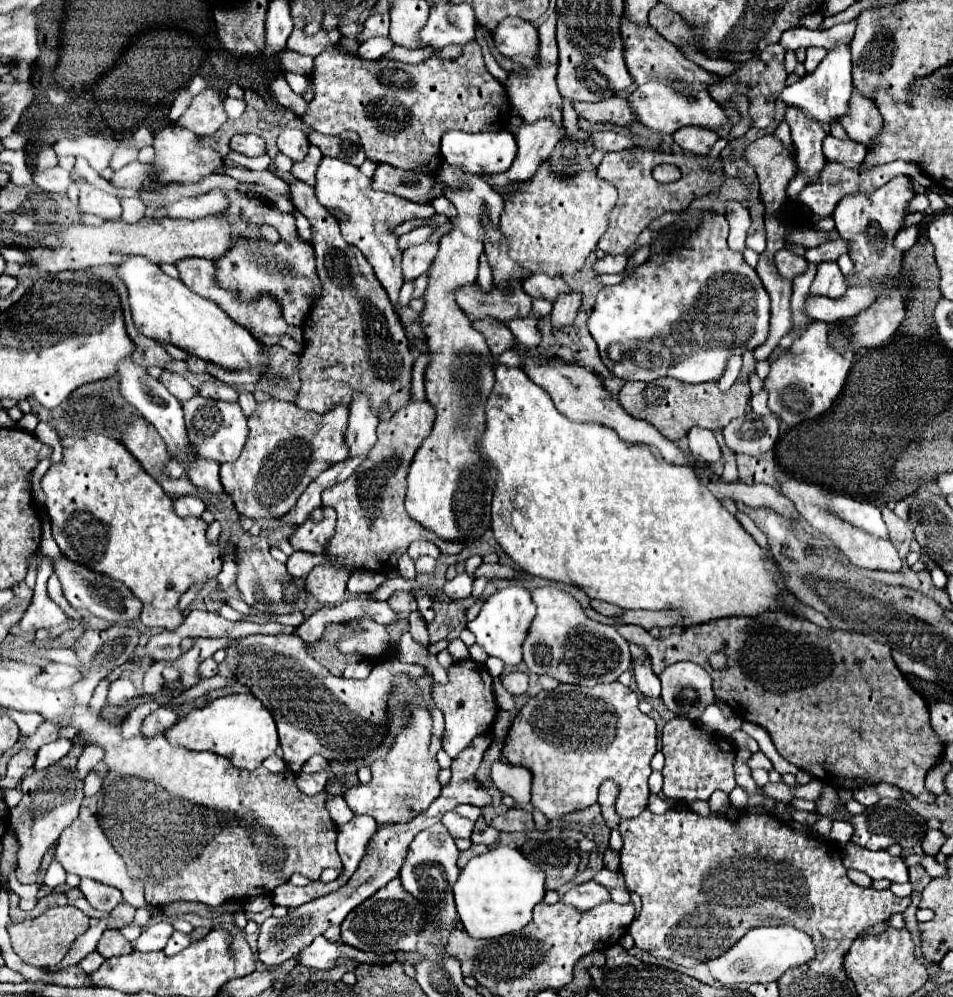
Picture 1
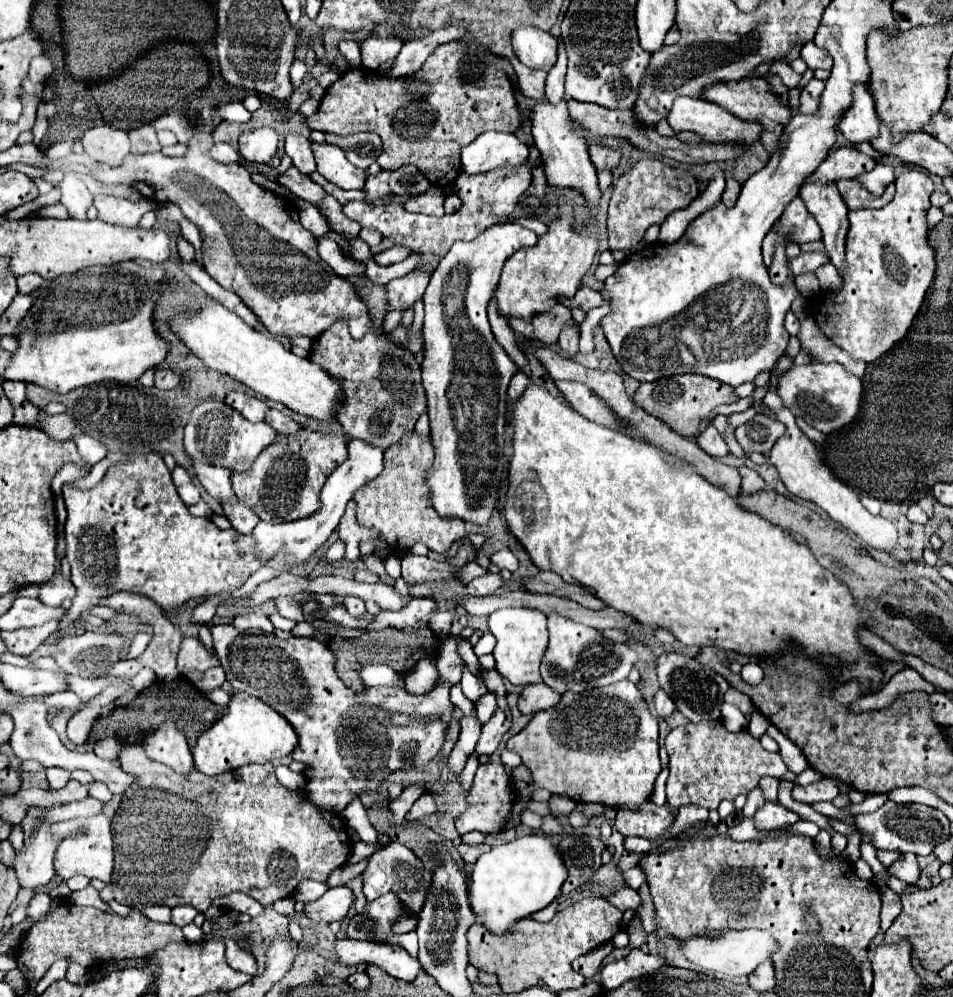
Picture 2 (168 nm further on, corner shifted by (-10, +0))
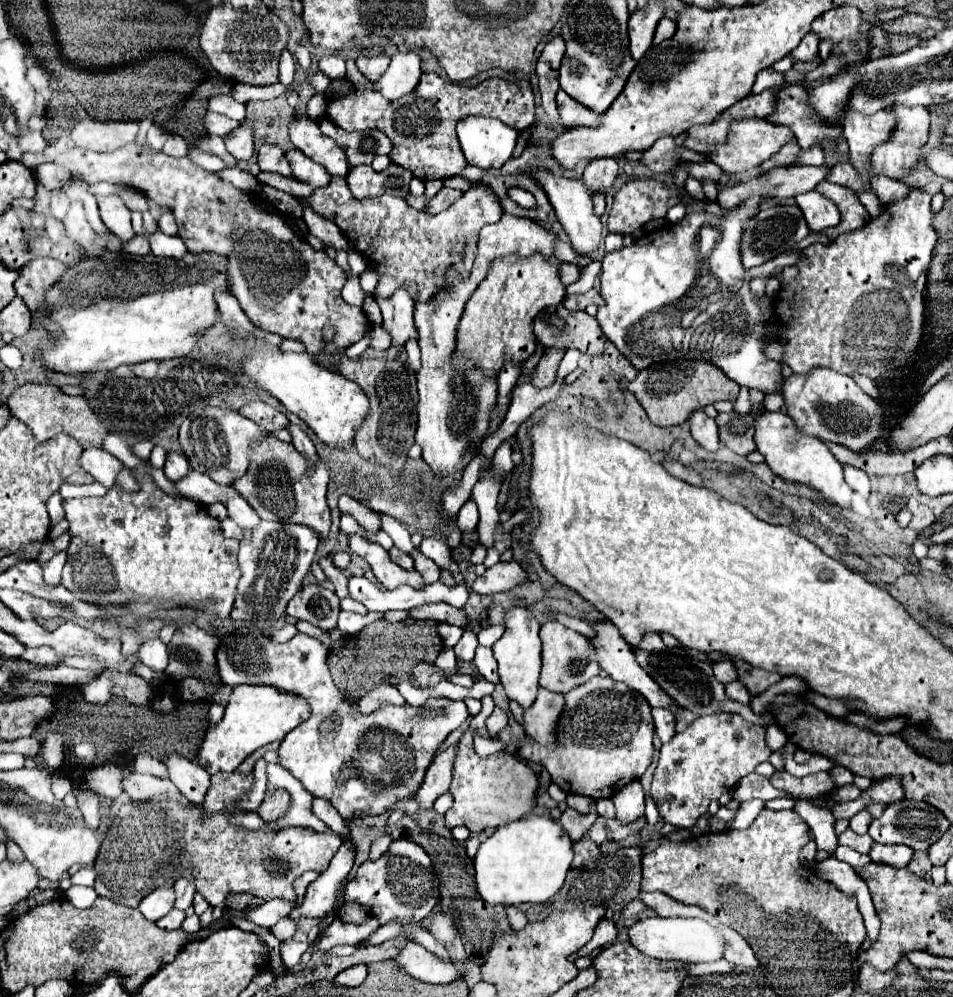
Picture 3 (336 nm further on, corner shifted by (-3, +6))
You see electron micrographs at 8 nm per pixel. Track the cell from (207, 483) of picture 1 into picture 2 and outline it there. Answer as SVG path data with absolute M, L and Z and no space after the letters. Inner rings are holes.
M236 499L236 501L232 501L230 505L224 505L224 513L226 513L226 517L228 517L228 521L232 523L232 527L234 529L238 529L240 533L244 533L244 535L248 535L248 533L252 533L252 529L258 525L258 515L248 507L248 505L244 505L244 501L240 501L240 499Z

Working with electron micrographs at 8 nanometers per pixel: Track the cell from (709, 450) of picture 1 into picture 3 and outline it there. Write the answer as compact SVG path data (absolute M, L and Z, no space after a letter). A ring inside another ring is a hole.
M693 411L689 415L689 425L691 425L693 439L701 447L705 447L707 451L717 451L717 447L719 447L719 435L717 435L715 419L707 417L703 411Z

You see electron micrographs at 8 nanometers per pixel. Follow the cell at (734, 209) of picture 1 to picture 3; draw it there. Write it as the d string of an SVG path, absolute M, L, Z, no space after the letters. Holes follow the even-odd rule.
M811 165L777 167L751 181L719 191L717 203L725 209L731 209L743 203L743 199L749 199L751 195L763 195L763 199L777 199L777 201L793 199L795 195L813 191L817 183L825 181L827 173L829 167L811 167Z

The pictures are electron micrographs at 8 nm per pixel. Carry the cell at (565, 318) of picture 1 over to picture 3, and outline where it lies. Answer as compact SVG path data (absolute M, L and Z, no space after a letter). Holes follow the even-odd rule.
M547 349L543 359L535 367L535 371L531 373L531 385L537 389L551 387L555 383L555 375L557 375L557 367L559 367L561 359L563 359L563 351Z

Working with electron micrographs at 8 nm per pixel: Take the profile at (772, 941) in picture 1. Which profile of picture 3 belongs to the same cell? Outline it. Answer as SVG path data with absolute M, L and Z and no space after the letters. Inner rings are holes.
M647 917L635 921L629 929L629 943L643 955L655 959L677 959L685 963L709 963L723 957L721 935L703 919L681 919L681 917Z

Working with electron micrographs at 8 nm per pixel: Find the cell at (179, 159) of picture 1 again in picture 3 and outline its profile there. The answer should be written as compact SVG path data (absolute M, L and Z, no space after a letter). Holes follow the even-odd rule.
M137 143L125 145L113 153L93 153L81 149L73 173L87 183L107 181L135 187L145 197L157 201L163 207L169 207L179 225L179 237L185 241L191 253L213 251L229 257L229 289L239 299L241 309L247 313L247 317L263 331L277 333L283 339L301 341L305 345L307 355L337 351L343 353L349 345L357 343L369 329L369 321L363 309L347 305L341 297L341 289L347 281L343 269L333 259L329 259L325 251L315 251L305 239L295 235L287 219L281 213L269 211L265 207L265 201L261 201L257 193L245 193L241 189L235 189L231 183L219 179L217 173L207 173L199 169L187 157L175 159L161 151L145 153ZM325 325L331 325L335 329L335 335L329 341L323 339Z

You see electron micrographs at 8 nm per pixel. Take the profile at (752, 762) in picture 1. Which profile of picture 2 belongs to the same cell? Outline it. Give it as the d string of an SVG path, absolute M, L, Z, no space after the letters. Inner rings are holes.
M700 721L700 723L688 723L684 727L676 727L668 733L664 745L670 755L670 775L666 781L666 795L672 807L692 803L692 805L700 805L706 809L716 809L722 799L732 801L740 793L748 793L750 789L754 789L764 775L782 779L788 773L788 767L782 761L780 753L770 753L762 749L760 741L754 739L748 731L740 731L740 733L726 731L720 721Z

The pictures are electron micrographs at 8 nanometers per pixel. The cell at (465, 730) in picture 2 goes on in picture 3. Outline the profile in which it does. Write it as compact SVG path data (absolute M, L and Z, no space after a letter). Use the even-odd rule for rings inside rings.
M449 747L443 753L439 753L431 767L427 769L425 781L421 785L421 789L417 791L417 801L419 807L433 807L435 799L443 793L449 791L449 783L451 783L451 769L453 769L453 759L457 755L457 747Z

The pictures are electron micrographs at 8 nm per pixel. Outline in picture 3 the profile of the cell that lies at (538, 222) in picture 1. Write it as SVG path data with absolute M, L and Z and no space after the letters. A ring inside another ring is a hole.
M509 255L507 259L495 261L485 281L477 287L477 291L465 305L455 339L455 367L479 367L485 375L497 375L509 361L517 365L527 361L537 347L537 339L533 335L533 319L543 309L559 305L565 297L565 285L561 283L557 269L559 265L551 265L551 261L543 259L541 255L531 257Z

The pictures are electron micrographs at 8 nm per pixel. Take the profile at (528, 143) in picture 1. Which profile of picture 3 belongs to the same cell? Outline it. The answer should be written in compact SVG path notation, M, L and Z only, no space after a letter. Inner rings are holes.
M331 177L331 183L323 189L315 189L305 205L317 215L333 221L349 245L361 253L367 267L379 273L379 283L373 297L389 299L393 291L407 289L413 301L431 299L443 283L447 283L445 273L455 271L467 279L471 275L471 263L475 261L475 243L479 241L479 231L483 225L497 223L501 219L501 205L493 201L491 187L473 187L463 193L447 211L429 215L417 211L403 197L381 195L355 199L343 181L343 177Z

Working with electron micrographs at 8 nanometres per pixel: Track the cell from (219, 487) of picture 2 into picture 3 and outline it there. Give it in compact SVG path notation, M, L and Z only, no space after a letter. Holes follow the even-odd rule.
M233 497L227 501L227 511L229 517L243 529L243 531L253 531L259 525L259 515L253 511L253 507L243 499L243 497Z

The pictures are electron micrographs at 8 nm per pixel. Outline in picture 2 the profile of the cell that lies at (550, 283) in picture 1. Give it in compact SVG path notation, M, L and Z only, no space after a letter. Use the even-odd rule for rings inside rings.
M580 287L574 297L558 297L558 301L560 301L562 305L566 305L568 309L578 307L578 309L582 309L582 311L588 311L588 309L598 307L598 305L604 303L602 295L600 295L598 291L592 291L590 287Z

